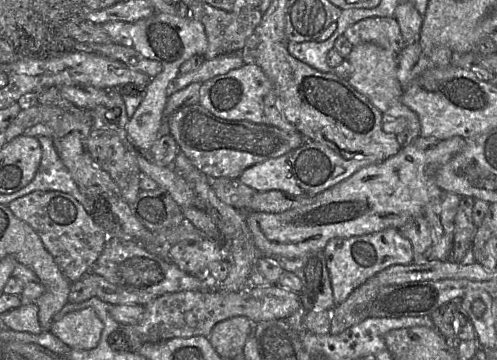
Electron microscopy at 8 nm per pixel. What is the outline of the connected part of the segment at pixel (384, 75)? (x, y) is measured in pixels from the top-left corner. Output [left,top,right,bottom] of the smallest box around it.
[346,43,420,139]

